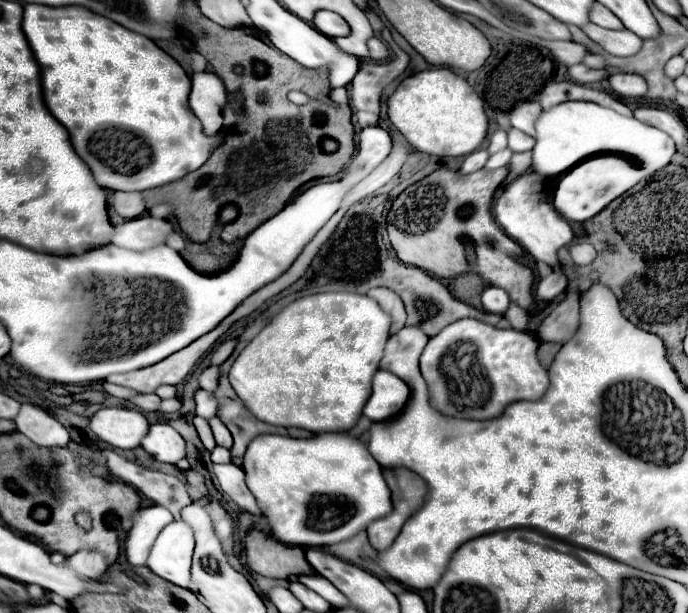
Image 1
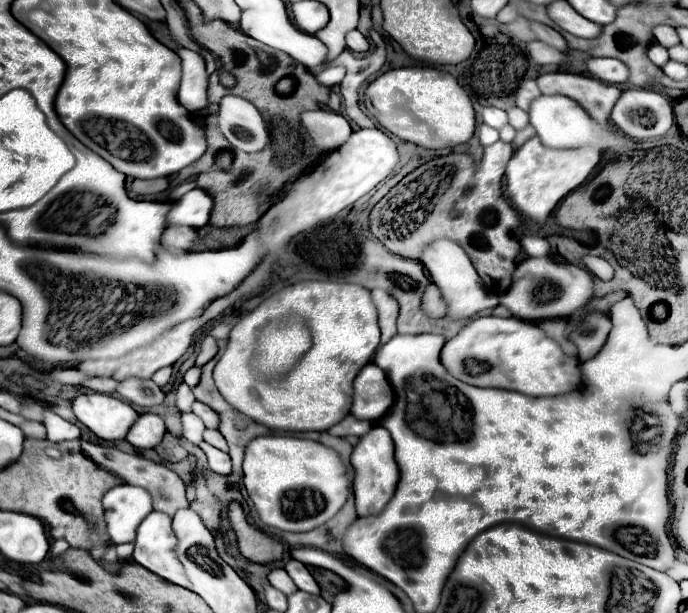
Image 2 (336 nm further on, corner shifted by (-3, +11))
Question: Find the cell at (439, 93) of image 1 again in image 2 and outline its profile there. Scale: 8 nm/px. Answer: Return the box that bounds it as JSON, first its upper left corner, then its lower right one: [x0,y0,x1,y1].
[364,67,476,149]

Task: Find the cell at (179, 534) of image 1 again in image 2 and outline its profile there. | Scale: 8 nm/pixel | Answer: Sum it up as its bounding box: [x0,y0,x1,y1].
[132,511,188,589]

